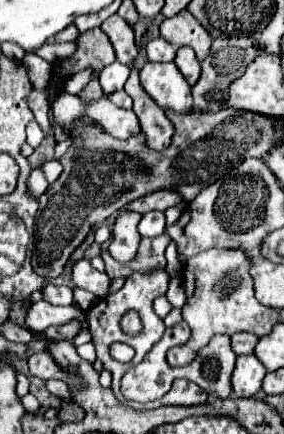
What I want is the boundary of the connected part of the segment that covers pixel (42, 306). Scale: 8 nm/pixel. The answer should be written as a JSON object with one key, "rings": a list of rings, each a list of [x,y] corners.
{"rings":[[[36,302],[36,304],[30,304],[28,306],[28,312],[26,312],[26,326],[28,330],[38,330],[38,332],[44,332],[48,326],[54,326],[54,324],[64,324],[68,320],[84,320],[84,310],[80,310],[76,304],[74,306],[54,306],[50,302]]]}

